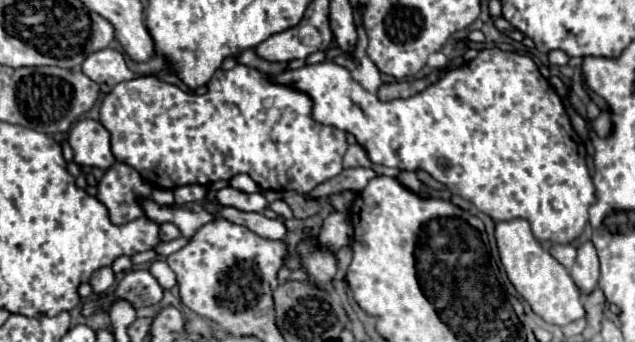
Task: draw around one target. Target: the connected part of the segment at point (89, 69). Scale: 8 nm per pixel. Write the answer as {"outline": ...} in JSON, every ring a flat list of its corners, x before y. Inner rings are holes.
{"outline":[[105,48,103,52,93,52,91,56,87,56,87,60,81,64,81,72,87,78,91,78,93,82,97,82,97,84,105,82,111,88,125,80,139,77,127,68,123,52,119,52,115,48]]}

